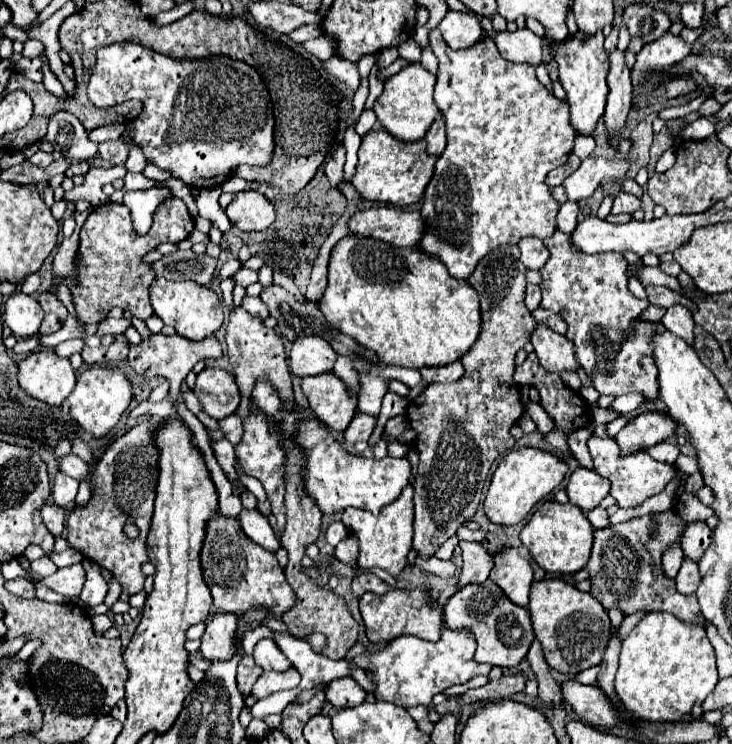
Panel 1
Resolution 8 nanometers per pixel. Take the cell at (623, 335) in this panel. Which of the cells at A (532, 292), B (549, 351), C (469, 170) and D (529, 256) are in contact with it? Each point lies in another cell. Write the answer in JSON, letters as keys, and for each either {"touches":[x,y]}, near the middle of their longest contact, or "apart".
{"A":{"touches":[541,294]},"B":{"touches":[574,350]},"C":{"touches":[550,235]},"D":{"touches":[548,254]}}

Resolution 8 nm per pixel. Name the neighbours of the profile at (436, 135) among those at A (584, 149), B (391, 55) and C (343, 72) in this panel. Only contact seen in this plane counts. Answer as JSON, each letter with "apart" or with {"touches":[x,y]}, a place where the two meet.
{"A":"apart","B":"apart","C":"apart"}

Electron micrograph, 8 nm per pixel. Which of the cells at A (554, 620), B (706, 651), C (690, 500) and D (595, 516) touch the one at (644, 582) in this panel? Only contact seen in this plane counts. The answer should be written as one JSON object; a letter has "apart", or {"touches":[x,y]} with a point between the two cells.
{"A":{"touches":[598,601]},"B":{"touches":[676,617]},"C":{"touches":[680,516]},"D":{"touches":[602,528]}}

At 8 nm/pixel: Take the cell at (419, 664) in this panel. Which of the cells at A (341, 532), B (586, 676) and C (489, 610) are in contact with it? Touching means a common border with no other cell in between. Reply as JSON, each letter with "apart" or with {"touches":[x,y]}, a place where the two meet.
{"A":"apart","B":"apart","C":{"touches":[475,643]}}

